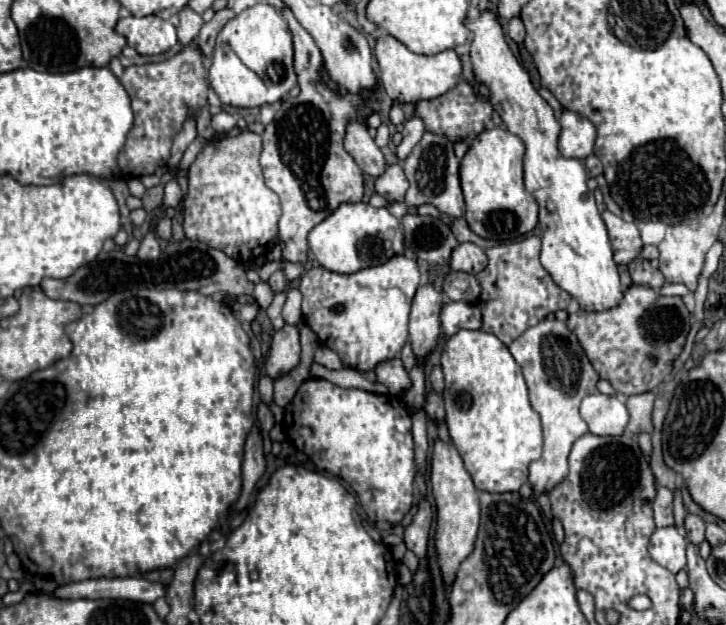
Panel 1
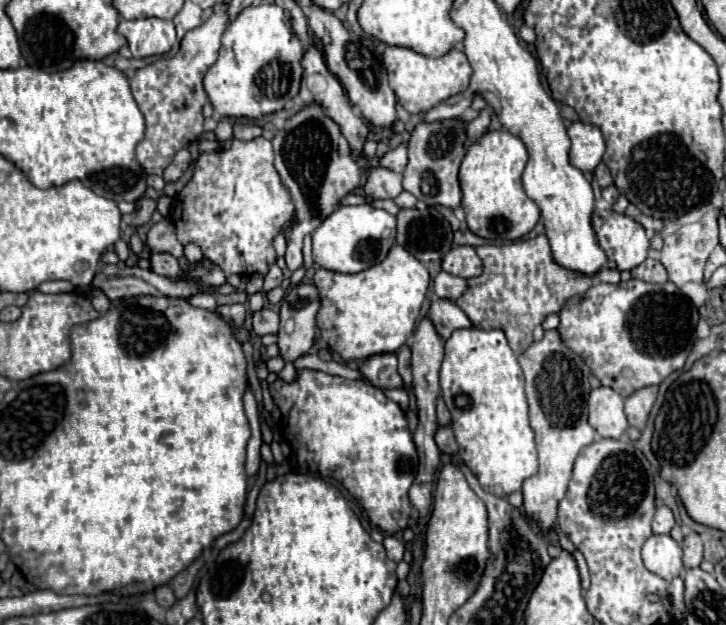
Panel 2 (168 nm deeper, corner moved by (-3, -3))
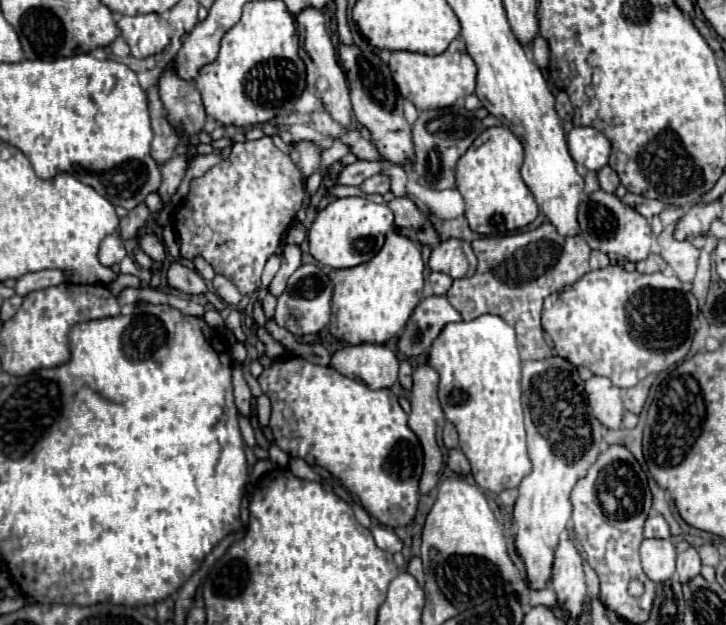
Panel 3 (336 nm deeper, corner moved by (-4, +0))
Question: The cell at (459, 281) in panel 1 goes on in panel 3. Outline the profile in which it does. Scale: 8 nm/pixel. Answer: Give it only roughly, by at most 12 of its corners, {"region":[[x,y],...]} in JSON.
{"region":[[432,273],[430,285],[434,295],[446,295],[452,277],[446,273]]}

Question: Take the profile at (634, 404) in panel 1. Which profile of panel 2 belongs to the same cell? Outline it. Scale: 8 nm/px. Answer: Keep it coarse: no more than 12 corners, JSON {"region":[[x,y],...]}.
{"region":[[645,386],[625,400],[625,414],[639,430],[651,412],[657,386]]}

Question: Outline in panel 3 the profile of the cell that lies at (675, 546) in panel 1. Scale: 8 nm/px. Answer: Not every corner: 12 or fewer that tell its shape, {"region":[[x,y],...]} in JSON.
{"region":[[644,539],[644,573],[660,583],[674,577],[670,539]]}

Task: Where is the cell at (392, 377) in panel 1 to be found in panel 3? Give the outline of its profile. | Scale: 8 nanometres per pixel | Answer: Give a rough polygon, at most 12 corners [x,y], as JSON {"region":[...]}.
{"region":[[348,345],[332,367],[370,389],[392,387],[398,359],[386,345]]}

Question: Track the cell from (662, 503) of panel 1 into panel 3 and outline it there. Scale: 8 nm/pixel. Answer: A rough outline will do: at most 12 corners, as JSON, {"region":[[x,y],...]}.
{"region":[[660,513],[646,519],[644,537],[670,537],[670,527]]}

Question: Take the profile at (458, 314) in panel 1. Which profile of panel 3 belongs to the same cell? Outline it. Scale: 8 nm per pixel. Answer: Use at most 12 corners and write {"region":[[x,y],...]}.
{"region":[[444,295],[414,309],[398,349],[420,357],[448,323],[460,319]]}

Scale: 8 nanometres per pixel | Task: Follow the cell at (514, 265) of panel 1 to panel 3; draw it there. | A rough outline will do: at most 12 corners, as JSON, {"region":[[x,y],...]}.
{"region":[[554,225],[476,239],[478,269],[446,293],[472,321],[516,329],[550,357],[542,301],[590,271],[588,243]]}

